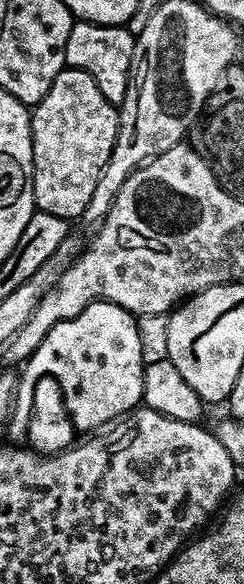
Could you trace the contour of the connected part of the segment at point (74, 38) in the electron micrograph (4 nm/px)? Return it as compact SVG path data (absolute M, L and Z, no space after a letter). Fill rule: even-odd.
M75 21L69 29L69 41L65 41L65 64L68 68L89 73L105 101L121 105L127 96L127 84L131 82L134 52L135 36L125 25Z

